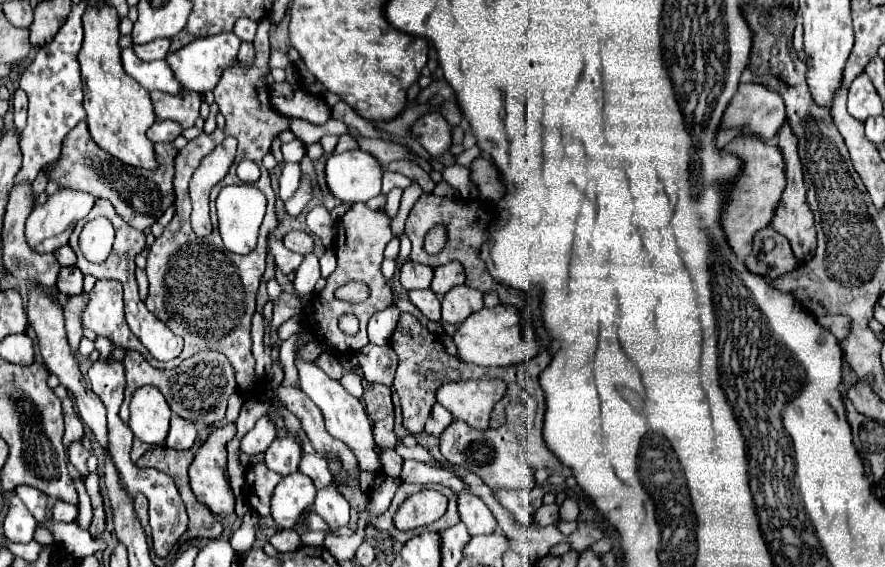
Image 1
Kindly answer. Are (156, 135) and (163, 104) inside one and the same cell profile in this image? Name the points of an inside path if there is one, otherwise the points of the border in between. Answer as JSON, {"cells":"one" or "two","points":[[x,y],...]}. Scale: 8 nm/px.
{"cells":"two","points":[[155,122],[161,120],[177,121],[182,126],[183,130]]}

